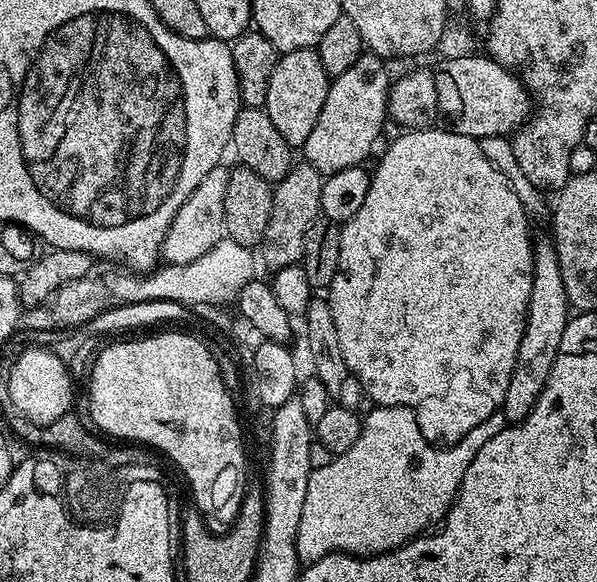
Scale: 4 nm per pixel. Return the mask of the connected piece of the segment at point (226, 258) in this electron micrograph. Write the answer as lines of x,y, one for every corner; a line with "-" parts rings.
225,238
219,240
210,251
207,251
206,254
189,264
168,264
167,266
157,267
151,274
144,274
141,276
129,274
127,271
124,271
125,273
116,272
112,277
106,280
108,295
116,304
148,302
147,297
153,296
155,300
178,300
185,306
197,306
200,304
224,306
226,302
231,303
235,301
236,297
239,296
241,292
242,286
255,277
254,260
256,264
256,258
255,255
253,258
252,254
253,251
251,249

